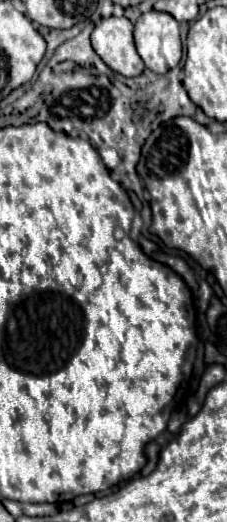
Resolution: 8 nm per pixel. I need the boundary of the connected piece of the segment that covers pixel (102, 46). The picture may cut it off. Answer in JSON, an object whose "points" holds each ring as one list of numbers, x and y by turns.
{"points":[[127,17,103,19,91,33,97,55,119,75,137,77,145,65,133,43,133,23]]}

